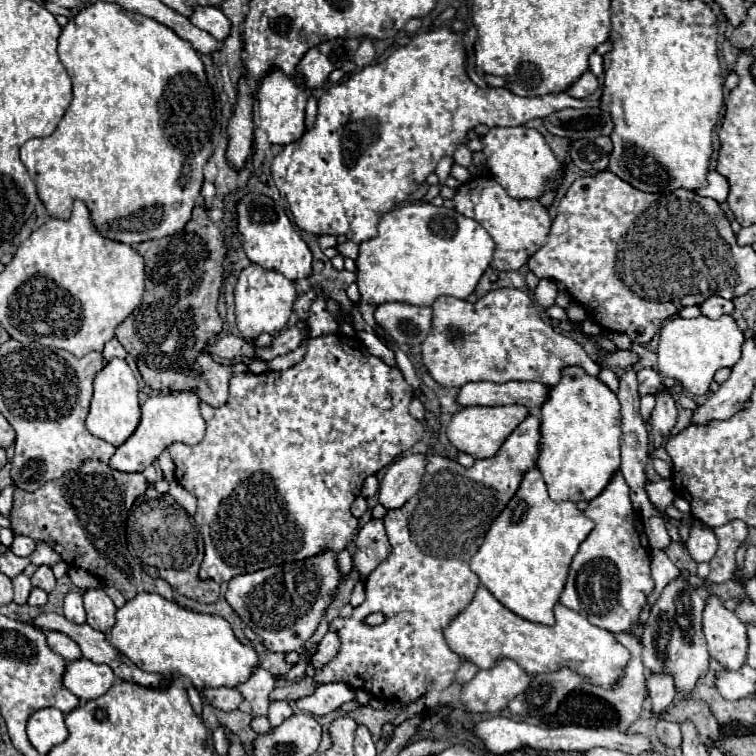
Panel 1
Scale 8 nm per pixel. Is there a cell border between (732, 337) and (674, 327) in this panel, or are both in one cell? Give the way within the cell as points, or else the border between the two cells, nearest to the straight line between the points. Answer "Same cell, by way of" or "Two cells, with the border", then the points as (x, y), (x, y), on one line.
Same cell, by way of (687, 338)

